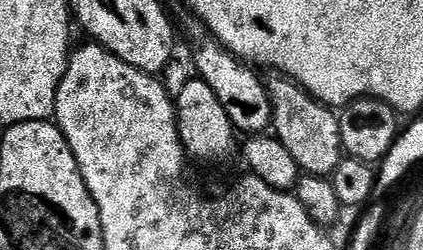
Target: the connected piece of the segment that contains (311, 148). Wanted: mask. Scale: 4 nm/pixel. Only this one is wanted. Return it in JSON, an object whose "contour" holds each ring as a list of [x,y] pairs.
{"contour":[[[282,75],[272,76],[272,81],[266,82],[267,95],[271,100],[271,106],[275,108],[273,111],[273,133],[279,138],[279,142],[285,147],[285,151],[289,151],[289,155],[293,155],[293,159],[297,159],[300,170],[309,177],[325,177],[330,178],[331,174],[337,171],[337,167],[345,159],[343,152],[343,144],[341,143],[341,127],[339,119],[334,108],[322,105],[320,101],[309,96],[296,81],[292,81],[290,77]]]}

